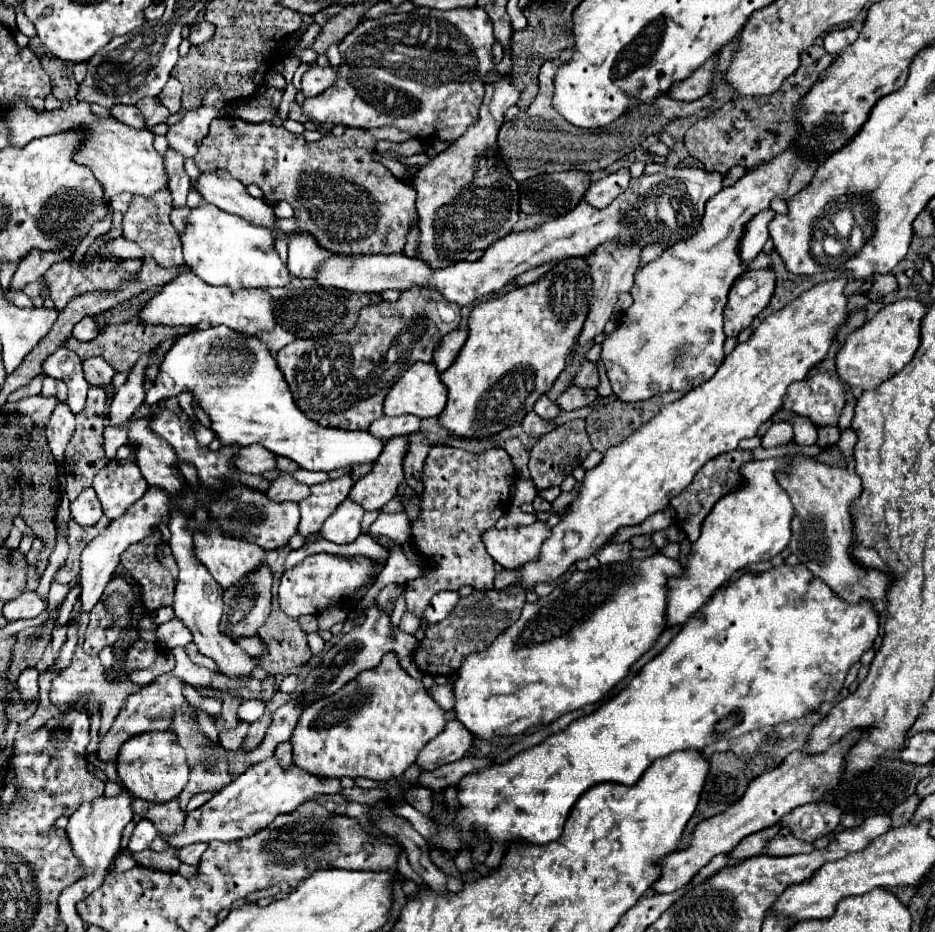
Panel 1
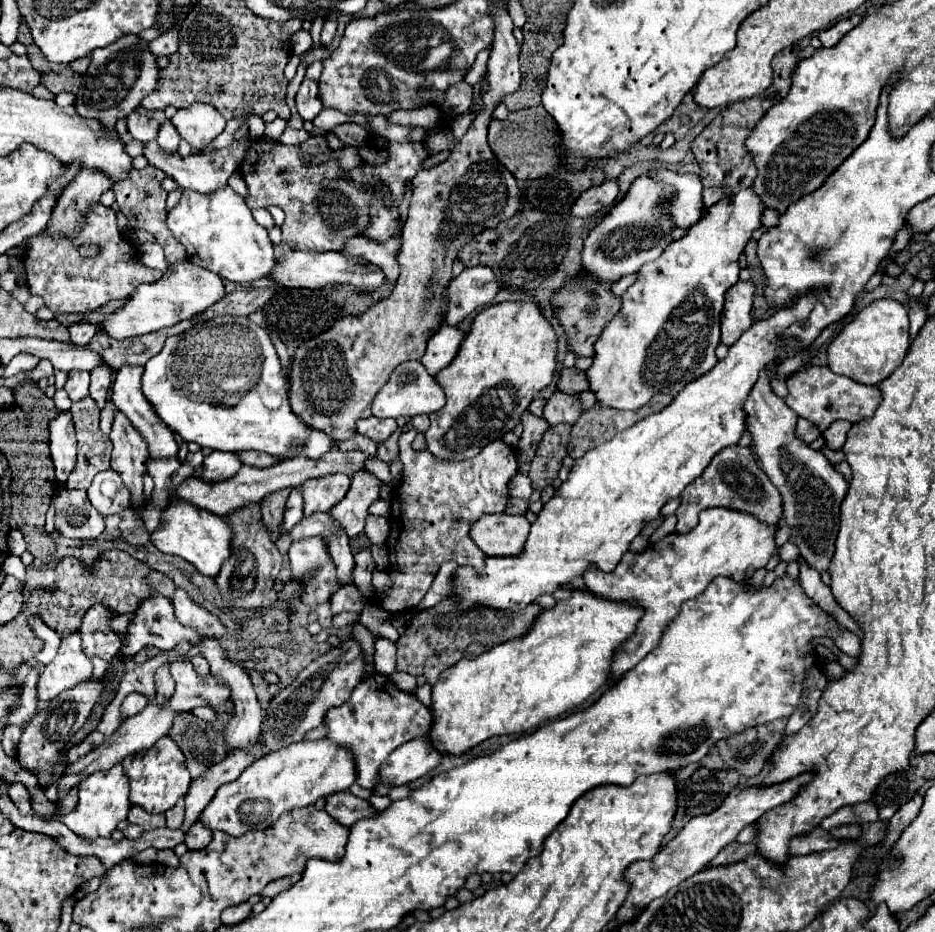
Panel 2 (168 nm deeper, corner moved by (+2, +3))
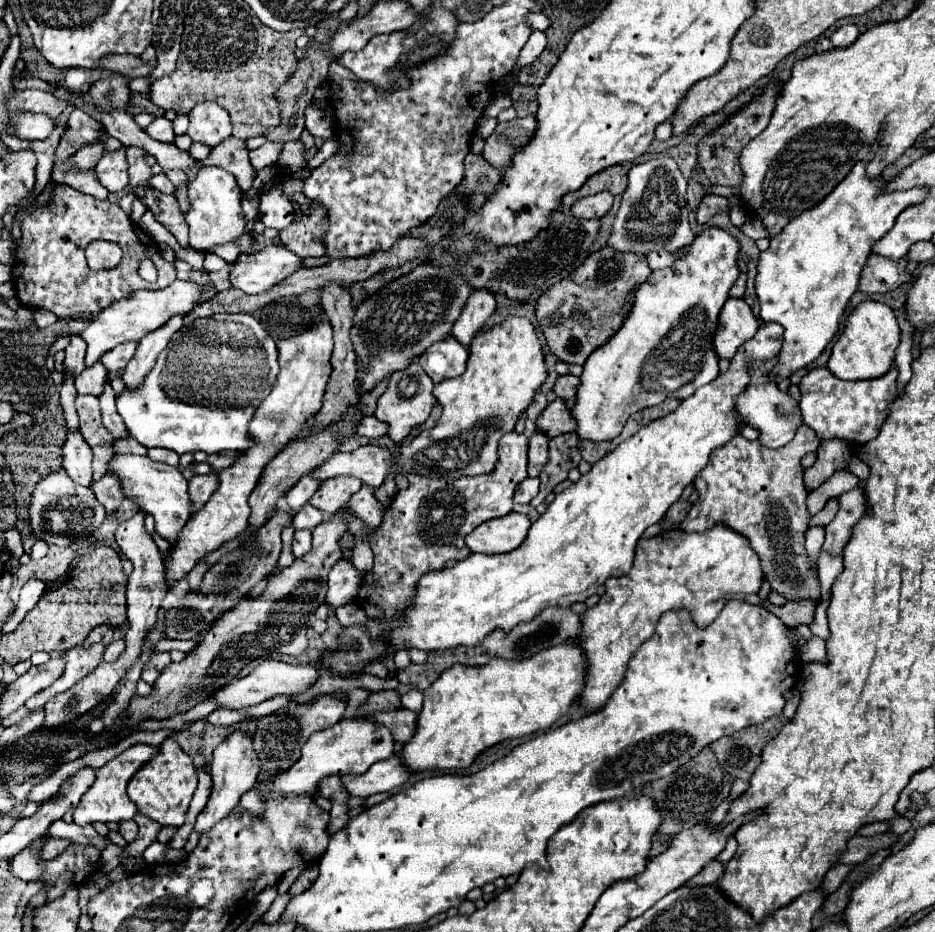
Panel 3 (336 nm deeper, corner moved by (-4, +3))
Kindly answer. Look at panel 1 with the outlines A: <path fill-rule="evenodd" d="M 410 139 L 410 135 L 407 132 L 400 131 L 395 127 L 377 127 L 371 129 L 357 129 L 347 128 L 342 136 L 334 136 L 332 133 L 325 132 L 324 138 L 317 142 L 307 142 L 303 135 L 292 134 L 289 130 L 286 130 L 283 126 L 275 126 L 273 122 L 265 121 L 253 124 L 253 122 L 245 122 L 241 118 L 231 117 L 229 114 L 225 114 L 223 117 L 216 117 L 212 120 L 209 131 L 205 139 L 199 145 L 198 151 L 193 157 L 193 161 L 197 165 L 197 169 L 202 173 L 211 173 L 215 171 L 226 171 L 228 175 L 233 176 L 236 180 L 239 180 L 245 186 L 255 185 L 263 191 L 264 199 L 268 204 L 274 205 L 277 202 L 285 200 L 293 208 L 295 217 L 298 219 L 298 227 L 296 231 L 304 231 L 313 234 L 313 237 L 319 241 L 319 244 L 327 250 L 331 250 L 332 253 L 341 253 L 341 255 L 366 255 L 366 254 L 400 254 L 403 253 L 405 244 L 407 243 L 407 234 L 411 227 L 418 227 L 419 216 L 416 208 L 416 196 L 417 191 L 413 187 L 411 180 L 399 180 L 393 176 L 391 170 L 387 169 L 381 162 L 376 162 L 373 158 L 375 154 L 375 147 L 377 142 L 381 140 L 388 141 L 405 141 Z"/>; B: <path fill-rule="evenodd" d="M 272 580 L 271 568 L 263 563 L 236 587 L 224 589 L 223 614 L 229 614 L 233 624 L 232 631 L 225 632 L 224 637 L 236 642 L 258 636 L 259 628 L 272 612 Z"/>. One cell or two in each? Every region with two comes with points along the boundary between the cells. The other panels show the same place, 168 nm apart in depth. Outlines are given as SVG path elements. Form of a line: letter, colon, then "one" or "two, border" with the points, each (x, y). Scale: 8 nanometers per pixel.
A: one
B: one

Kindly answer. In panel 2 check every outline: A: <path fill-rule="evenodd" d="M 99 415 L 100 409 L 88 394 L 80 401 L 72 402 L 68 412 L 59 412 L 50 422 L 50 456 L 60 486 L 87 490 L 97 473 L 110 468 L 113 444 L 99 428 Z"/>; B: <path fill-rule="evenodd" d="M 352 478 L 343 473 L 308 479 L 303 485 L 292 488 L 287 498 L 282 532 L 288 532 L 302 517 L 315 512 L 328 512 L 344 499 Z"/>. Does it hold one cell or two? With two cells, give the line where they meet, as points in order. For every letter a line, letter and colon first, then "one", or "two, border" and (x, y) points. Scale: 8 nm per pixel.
A: two, border (68, 412), (75, 430), (77, 453), (75, 467), (69, 473), (66, 485)
B: two, border (300, 488), (303, 502), (304, 515)

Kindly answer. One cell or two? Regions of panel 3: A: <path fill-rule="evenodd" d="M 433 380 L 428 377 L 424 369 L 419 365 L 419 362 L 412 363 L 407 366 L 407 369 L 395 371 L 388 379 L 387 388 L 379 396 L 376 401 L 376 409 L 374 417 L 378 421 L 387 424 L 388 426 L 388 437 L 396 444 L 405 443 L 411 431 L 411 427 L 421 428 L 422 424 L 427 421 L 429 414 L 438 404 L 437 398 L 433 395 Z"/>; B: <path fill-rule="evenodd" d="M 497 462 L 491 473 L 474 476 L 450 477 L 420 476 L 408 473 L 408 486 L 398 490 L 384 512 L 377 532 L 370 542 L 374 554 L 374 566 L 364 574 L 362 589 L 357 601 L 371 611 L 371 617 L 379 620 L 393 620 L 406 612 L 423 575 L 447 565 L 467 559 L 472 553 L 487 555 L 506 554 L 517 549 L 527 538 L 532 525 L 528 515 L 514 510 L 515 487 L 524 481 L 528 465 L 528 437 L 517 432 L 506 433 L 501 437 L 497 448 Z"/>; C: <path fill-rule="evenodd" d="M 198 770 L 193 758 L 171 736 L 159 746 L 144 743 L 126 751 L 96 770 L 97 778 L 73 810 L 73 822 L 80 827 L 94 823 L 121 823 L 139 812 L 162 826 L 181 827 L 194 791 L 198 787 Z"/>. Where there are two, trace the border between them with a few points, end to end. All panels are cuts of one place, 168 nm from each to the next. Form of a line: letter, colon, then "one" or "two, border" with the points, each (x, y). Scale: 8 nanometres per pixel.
A: one
B: two, border (514, 510), (478, 524), (463, 540), (472, 552)
C: two, border (158, 746), (156, 753), (130, 777), (126, 784), (127, 796), (138, 811)

